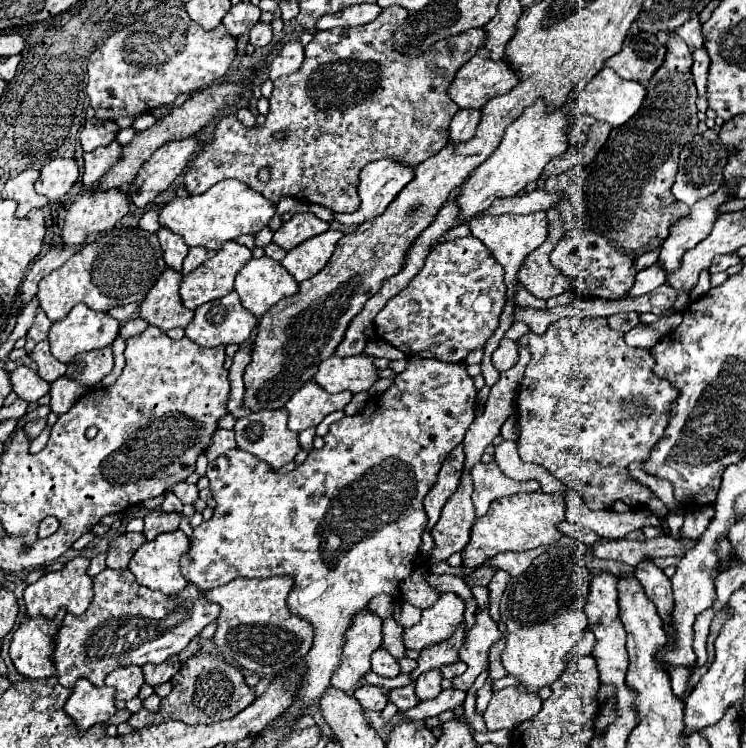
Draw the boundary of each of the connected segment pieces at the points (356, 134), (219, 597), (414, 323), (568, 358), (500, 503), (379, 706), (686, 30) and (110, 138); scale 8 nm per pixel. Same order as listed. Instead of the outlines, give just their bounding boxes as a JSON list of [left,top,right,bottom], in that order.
[[184,6,486,212],[204,576,312,676],[374,236,506,362],[516,316,676,510],[462,492,564,566],[354,684,388,710],[676,16,704,50],[80,118,120,152]]

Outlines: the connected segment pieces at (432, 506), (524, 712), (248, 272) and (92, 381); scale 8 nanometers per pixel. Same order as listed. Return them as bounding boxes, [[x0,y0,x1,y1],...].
[[424,444,464,530],[484,686,542,730],[234,256,298,318],[64,348,114,390]]

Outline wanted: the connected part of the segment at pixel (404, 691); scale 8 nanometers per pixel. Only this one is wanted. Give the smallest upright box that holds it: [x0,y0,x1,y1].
[388,684,418,712]

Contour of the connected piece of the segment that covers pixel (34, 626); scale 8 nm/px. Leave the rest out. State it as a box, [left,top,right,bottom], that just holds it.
[10,608,66,680]

